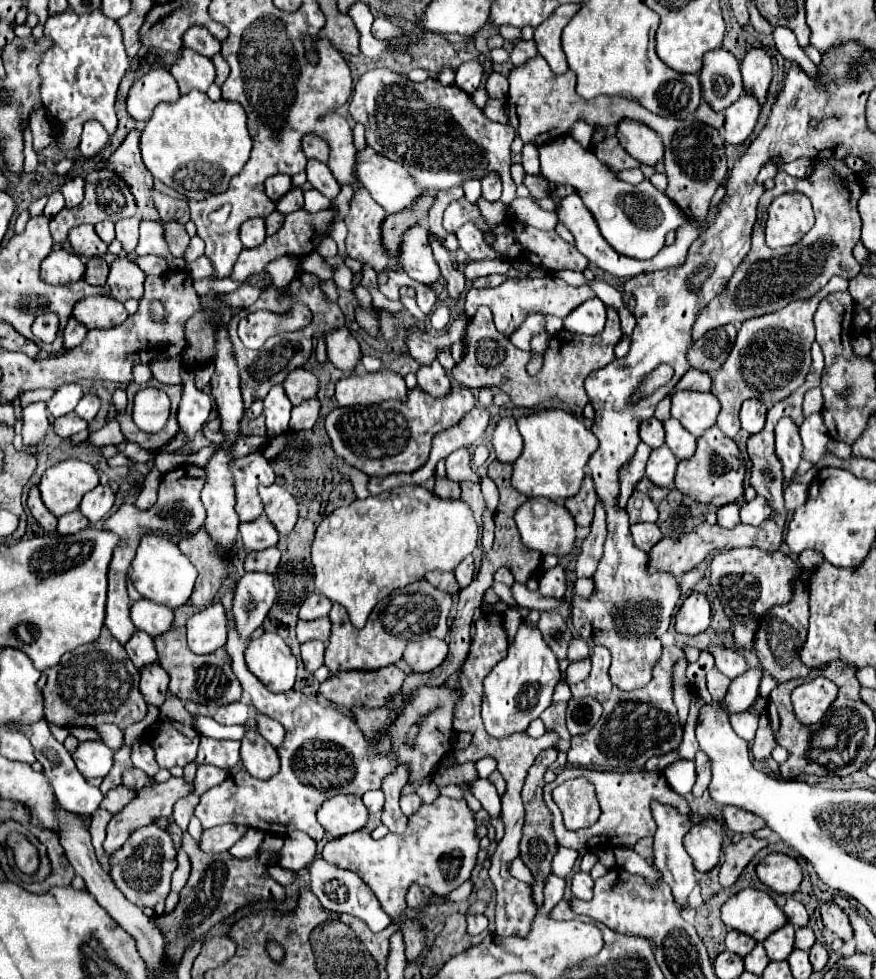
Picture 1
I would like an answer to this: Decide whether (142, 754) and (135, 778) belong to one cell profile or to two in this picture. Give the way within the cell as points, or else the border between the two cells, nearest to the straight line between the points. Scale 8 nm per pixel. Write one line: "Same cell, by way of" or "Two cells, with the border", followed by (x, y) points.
Two cells, with the border (133, 768), (141, 769), (141, 771), (144, 771), (150, 778), (152, 778)

